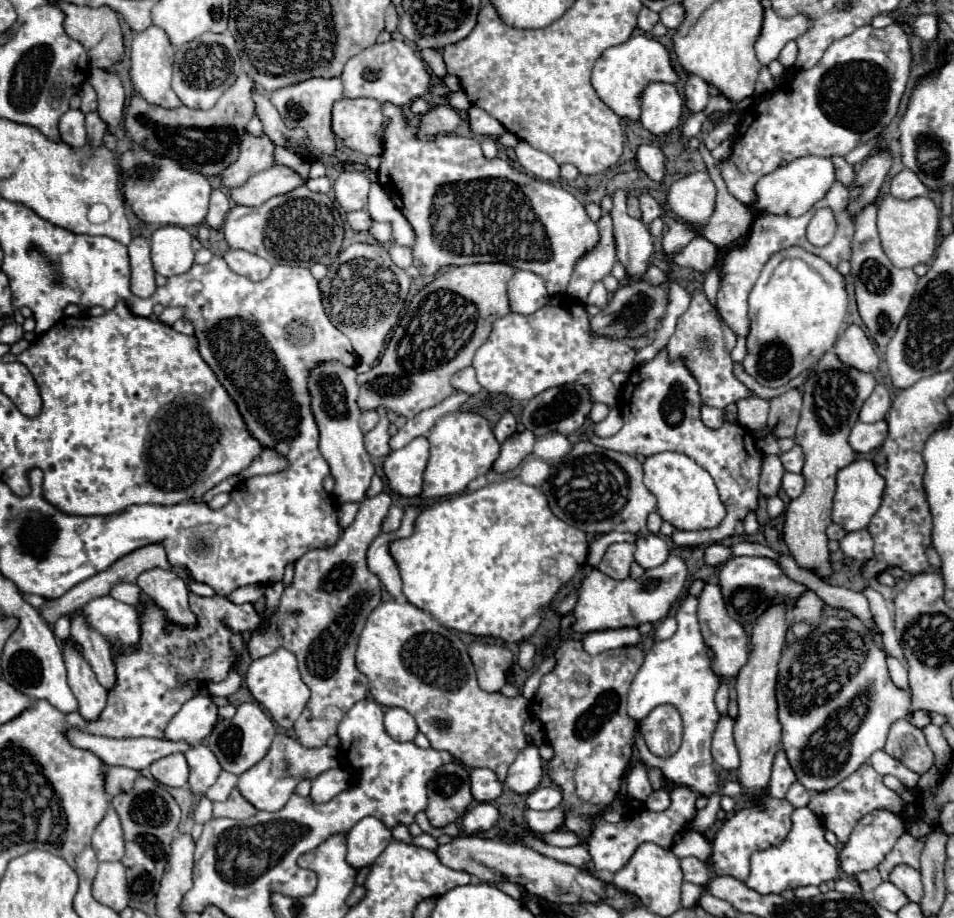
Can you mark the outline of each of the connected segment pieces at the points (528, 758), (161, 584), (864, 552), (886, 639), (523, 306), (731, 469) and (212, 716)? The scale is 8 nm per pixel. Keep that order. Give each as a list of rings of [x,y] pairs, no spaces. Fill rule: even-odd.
[[[527,746],[523,754],[519,754],[519,758],[515,758],[515,762],[509,766],[505,786],[515,794],[529,794],[537,788],[541,776],[541,756],[535,746]]]
[[[163,568],[145,570],[137,578],[137,586],[167,612],[169,620],[187,626],[195,624],[195,614],[191,614],[187,604],[187,584],[177,572]]]
[[[857,530],[847,534],[841,542],[841,552],[853,560],[865,562],[867,558],[873,556],[873,538],[867,534],[867,530]]]
[[[867,586],[863,590],[863,594],[869,598],[869,606],[871,612],[879,624],[879,628],[883,630],[883,644],[885,648],[899,660],[903,660],[897,636],[895,636],[895,606],[890,600],[884,597],[873,586]]]
[[[517,270],[513,274],[513,278],[509,280],[507,294],[509,294],[511,312],[517,312],[517,314],[533,314],[549,300],[543,278],[525,270]]]
[[[661,348],[657,356],[649,362],[637,366],[627,384],[621,388],[619,408],[623,414],[623,428],[611,438],[597,438],[593,436],[591,442],[595,446],[603,446],[609,450],[617,450],[629,456],[653,456],[665,450],[681,452],[695,460],[701,468],[705,468],[717,484],[719,496],[727,506],[727,516],[715,530],[701,530],[701,532],[685,532],[675,530],[673,542],[677,546],[695,546],[707,540],[723,540],[735,534],[735,522],[743,520],[747,510],[757,508],[759,496],[759,468],[763,454],[755,448],[755,438],[749,430],[743,430],[737,422],[725,422],[721,428],[711,430],[701,422],[701,398],[699,398],[699,384],[685,366],[683,358],[671,360],[667,348]]]
[[[211,696],[191,698],[173,716],[165,728],[165,738],[185,740],[191,744],[201,744],[207,738],[219,718],[219,708]]]

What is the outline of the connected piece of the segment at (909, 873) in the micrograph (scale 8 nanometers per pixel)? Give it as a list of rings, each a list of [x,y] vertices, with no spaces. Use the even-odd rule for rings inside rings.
[[[897,864],[889,874],[889,882],[893,882],[897,888],[901,888],[911,902],[919,902],[923,896],[919,870],[915,870],[907,864]]]

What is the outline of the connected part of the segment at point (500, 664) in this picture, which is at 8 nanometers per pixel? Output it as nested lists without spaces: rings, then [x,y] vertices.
[[[473,642],[469,646],[473,666],[477,670],[479,688],[485,692],[499,692],[507,684],[507,670],[513,654],[505,646],[491,646]]]

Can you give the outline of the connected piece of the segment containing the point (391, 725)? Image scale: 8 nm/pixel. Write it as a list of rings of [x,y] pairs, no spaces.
[[[387,708],[385,726],[387,726],[387,734],[391,734],[391,738],[399,742],[411,742],[419,732],[415,718],[403,708]]]

